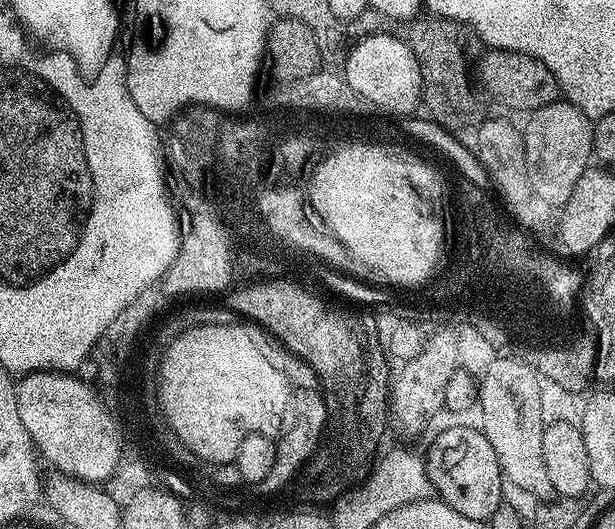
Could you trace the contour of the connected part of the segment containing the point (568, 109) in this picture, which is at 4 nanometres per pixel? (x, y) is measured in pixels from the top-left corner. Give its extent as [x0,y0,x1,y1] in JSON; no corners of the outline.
[523,101,593,209]

